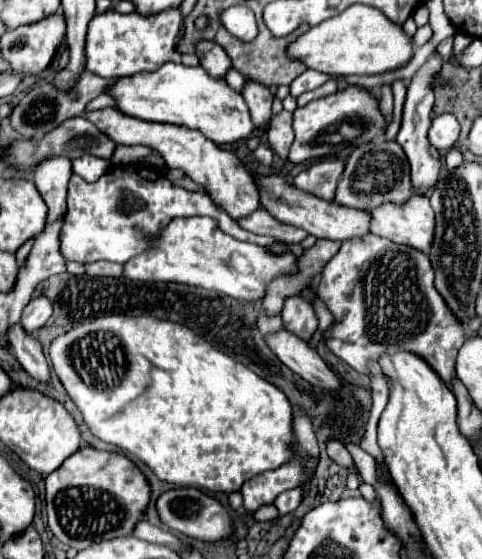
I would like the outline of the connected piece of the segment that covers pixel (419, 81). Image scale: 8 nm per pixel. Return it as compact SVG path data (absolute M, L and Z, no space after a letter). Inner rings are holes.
M436 56L432 60L428 60L412 78L410 86L408 86L408 94L406 94L406 102L404 102L404 116L402 116L402 126L398 132L398 144L404 148L408 162L410 162L410 180L412 180L412 188L414 190L422 190L424 196L428 196L436 182L440 180L440 154L434 146L430 146L428 142L428 128L430 128L430 120L432 120L432 106L434 106L434 92L430 88L432 78L440 72L442 66L442 58Z

